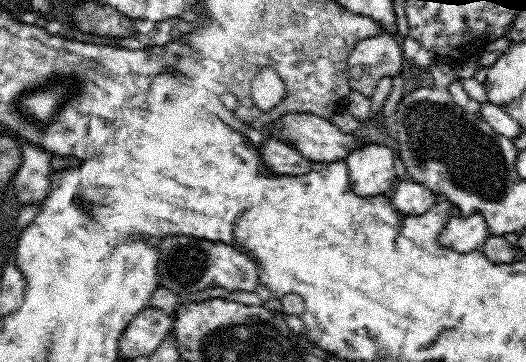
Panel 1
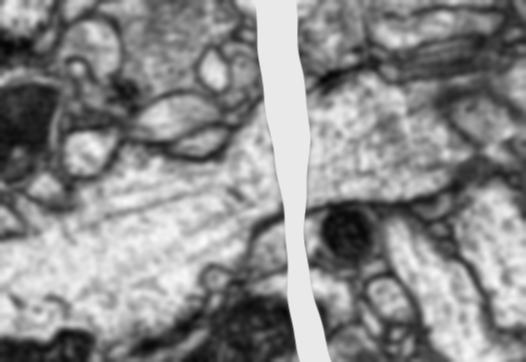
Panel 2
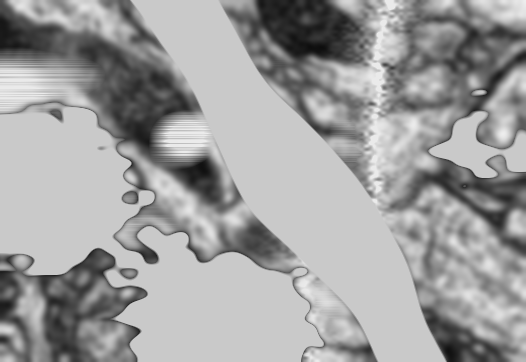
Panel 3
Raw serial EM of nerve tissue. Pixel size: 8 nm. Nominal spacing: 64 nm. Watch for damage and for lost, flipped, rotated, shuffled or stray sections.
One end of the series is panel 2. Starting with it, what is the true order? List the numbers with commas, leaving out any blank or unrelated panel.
2, 1, 3

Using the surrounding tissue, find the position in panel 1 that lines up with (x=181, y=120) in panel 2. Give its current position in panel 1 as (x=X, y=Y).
(x=296, y=138)

